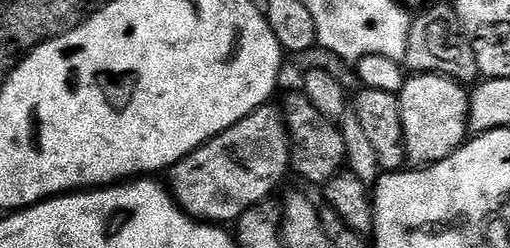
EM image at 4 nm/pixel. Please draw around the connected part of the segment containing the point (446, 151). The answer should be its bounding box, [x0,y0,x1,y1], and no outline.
[399,74,471,168]

